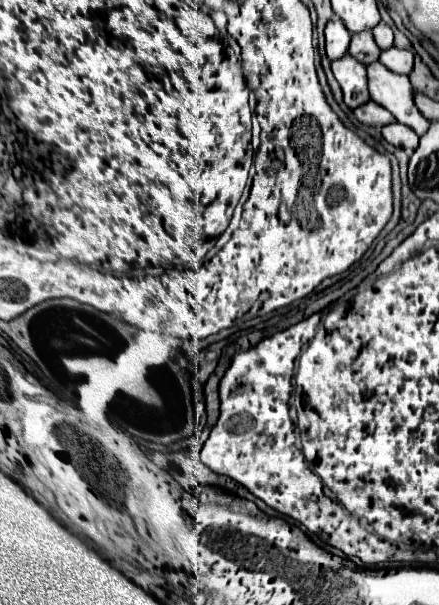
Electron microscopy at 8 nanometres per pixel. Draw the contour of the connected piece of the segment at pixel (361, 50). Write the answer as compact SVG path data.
M369 30L365 32L359 32L359 34L353 34L351 38L351 44L349 44L349 54L353 58L357 58L361 64L373 64L379 60L379 54L381 50L377 48L375 40L373 40L373 34Z

